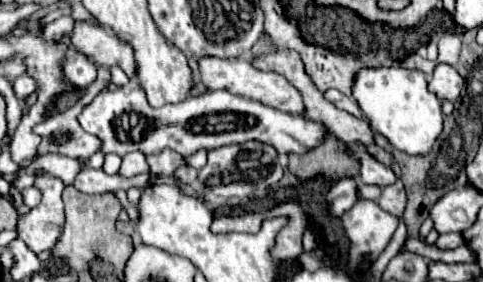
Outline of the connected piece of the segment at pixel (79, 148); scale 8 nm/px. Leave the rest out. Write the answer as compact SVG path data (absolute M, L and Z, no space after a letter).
M77 101L77 105L65 113L49 117L33 127L33 133L41 137L43 153L61 153L85 161L99 151L101 143L97 143L93 135L85 133L77 123L77 111L81 111L81 101Z

